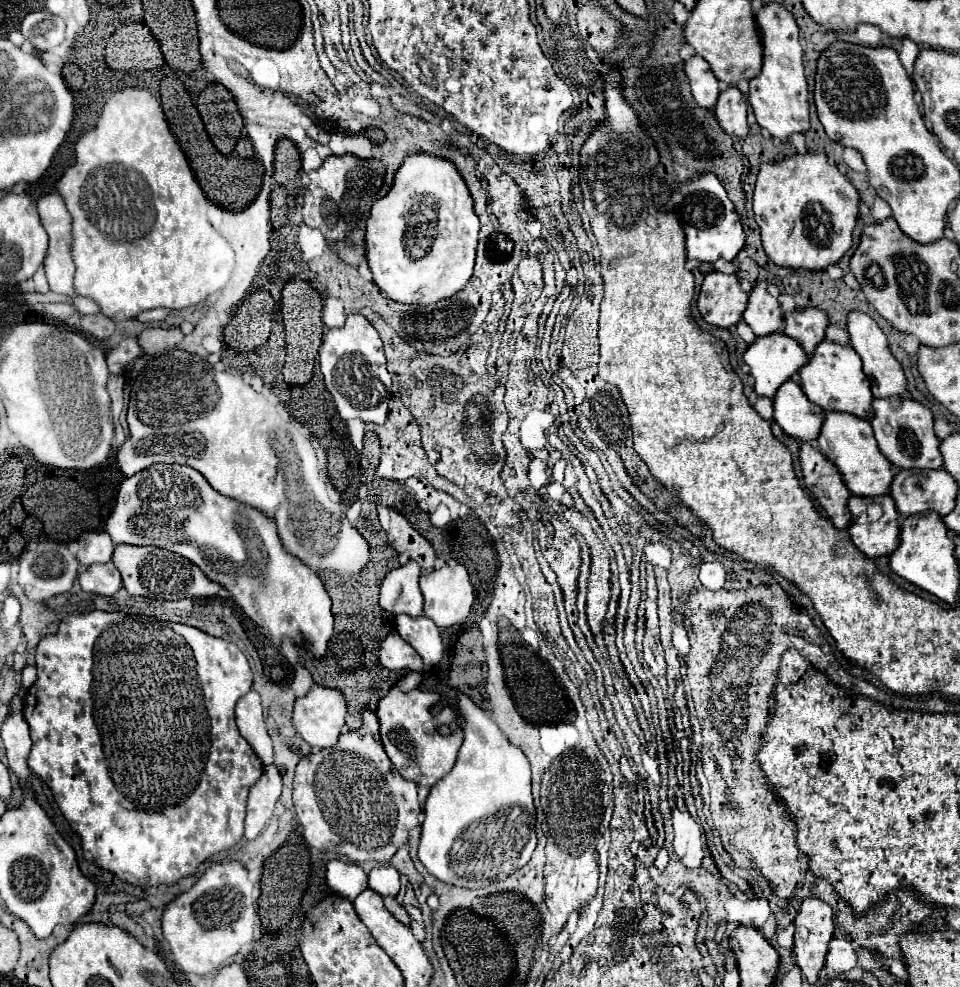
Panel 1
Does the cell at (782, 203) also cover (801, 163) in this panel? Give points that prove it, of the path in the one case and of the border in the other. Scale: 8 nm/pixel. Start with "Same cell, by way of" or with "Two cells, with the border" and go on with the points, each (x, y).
Same cell, by way of (789, 182)

